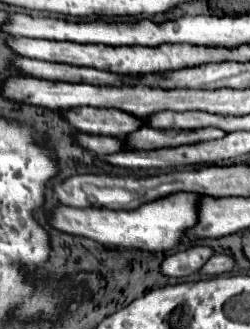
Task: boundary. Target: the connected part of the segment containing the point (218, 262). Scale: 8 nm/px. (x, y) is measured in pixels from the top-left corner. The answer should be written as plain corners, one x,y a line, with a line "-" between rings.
213,254
213,256
203,264
203,268
199,270
199,274
219,276
219,274
223,274
223,272
229,272
231,268
233,268
233,258
231,258
231,256

